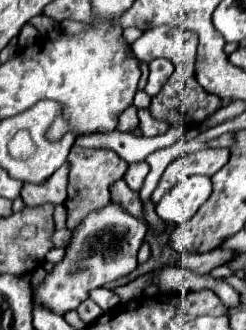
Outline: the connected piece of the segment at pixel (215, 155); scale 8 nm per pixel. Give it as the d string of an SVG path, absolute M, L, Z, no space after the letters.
M204 148L204 150L196 150L190 154L180 154L176 160L172 160L168 164L168 168L164 170L152 200L160 202L160 198L182 178L188 176L214 176L224 164L228 162L228 148Z

